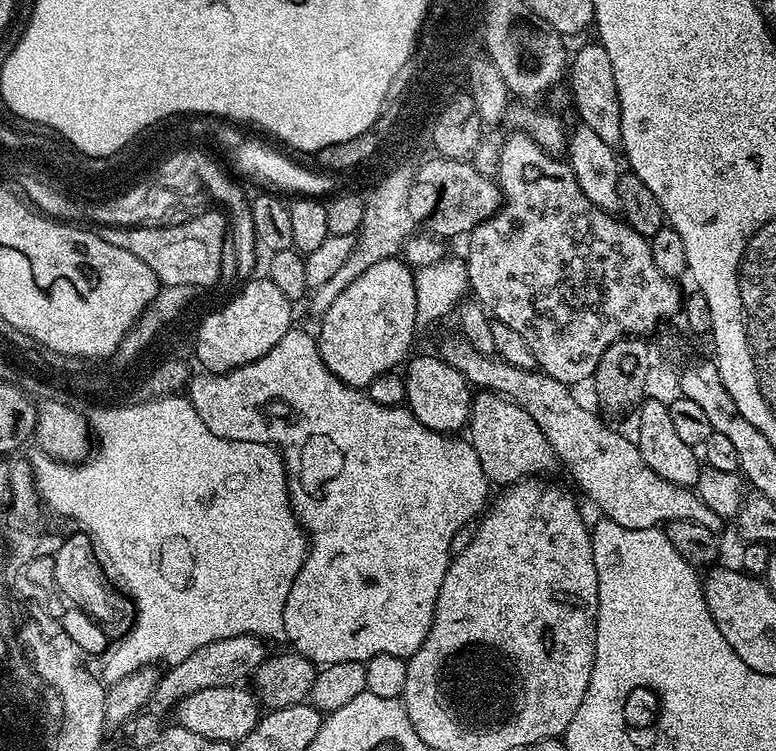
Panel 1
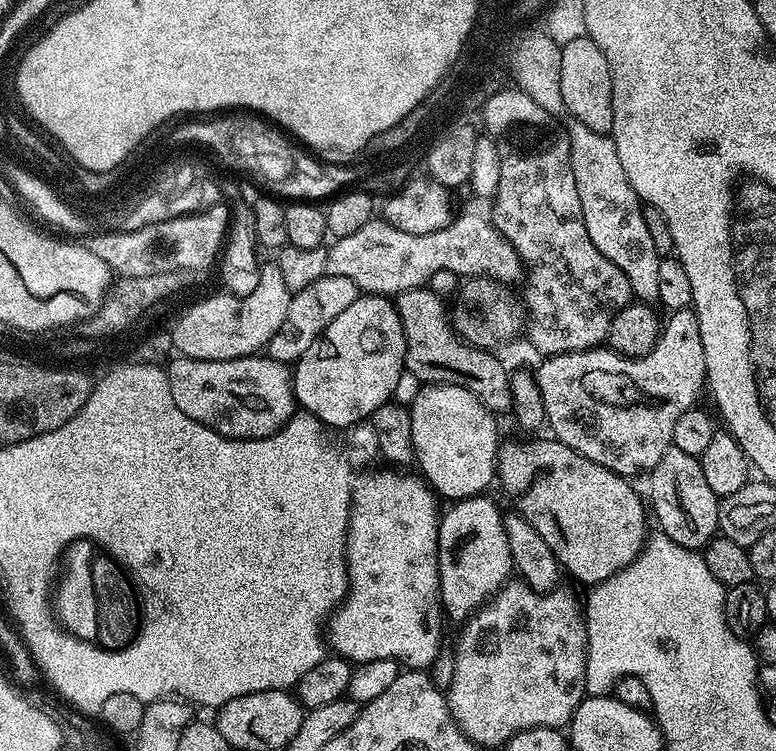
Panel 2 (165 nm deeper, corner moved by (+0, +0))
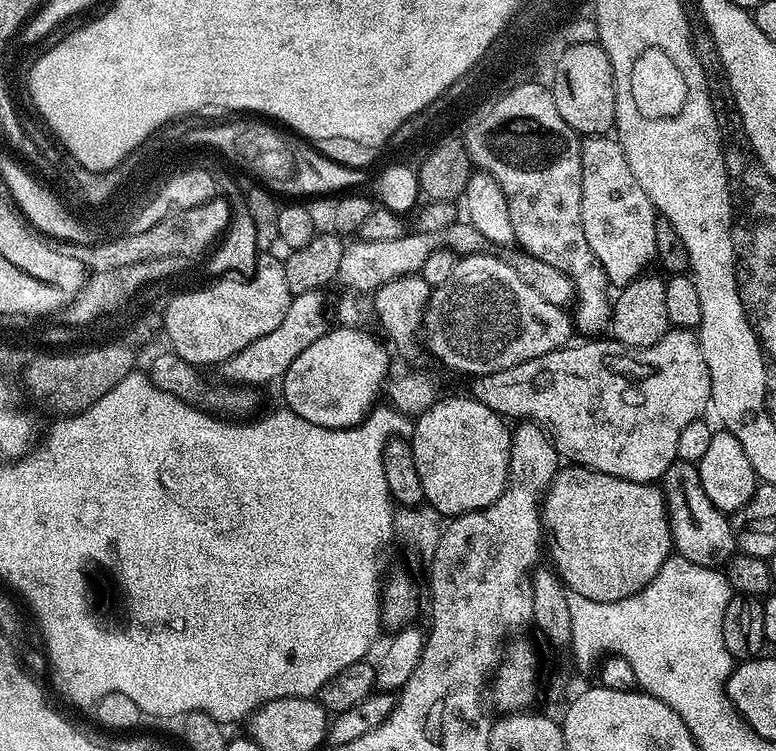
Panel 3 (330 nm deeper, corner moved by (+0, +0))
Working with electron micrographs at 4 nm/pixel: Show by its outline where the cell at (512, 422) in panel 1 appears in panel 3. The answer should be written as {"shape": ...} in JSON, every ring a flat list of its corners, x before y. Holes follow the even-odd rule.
{"shape":[[579,466,561,467,544,493,542,532,546,537,547,551,548,548,552,551,552,560,556,563,554,572,563,581,564,588,603,604,625,600,641,592,674,552,668,502,659,483,630,482]]}

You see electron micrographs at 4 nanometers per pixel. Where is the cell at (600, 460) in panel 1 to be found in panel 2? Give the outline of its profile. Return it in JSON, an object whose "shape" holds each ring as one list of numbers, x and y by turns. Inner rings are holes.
{"shape":[[425,286,399,293,395,297,394,303,400,315,402,330,406,338,404,366,409,373,413,372,418,379,424,380,420,382,425,385,453,384,454,386,462,386,466,390,470,390,470,394,474,394,474,398,478,398,478,402,486,405,489,412,493,414,501,414,500,412,509,411,512,408,512,391,508,388,509,369,504,369,503,362,489,349,476,348,473,344,467,344,465,340,460,339,460,335,457,334,451,319,449,319,449,309,447,307,444,309,445,301,441,297]]}

